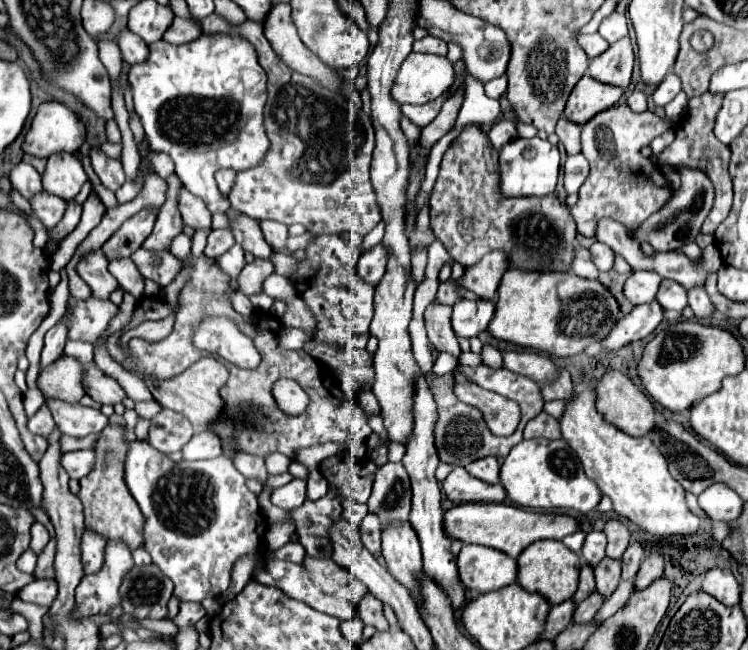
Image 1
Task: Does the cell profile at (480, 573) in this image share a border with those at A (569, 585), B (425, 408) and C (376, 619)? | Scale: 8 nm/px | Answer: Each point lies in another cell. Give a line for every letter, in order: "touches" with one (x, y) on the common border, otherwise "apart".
A: touches (517, 569)
B: touches (458, 572)
C: apart

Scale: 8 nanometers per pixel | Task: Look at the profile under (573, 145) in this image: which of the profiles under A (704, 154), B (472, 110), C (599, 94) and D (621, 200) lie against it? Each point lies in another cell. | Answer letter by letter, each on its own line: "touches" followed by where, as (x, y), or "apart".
A: apart
B: apart
C: touches (571, 120)
D: touches (579, 139)

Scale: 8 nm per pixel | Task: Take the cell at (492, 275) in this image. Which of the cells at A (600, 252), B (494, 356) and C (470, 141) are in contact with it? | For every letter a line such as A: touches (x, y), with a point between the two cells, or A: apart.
A: apart
B: apart
C: touches (489, 252)

